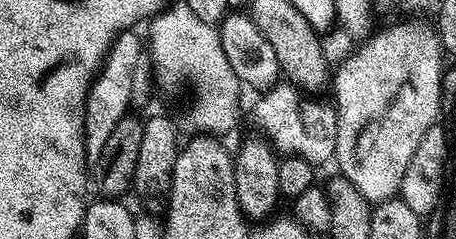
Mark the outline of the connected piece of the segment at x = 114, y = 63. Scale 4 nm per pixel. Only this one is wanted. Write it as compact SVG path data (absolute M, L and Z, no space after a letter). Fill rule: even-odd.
M124 31L117 35L115 43L108 52L105 62L91 86L84 109L84 150L89 163L97 163L102 154L103 145L114 132L118 121L127 117L131 109L134 68L142 60L144 42L136 34L137 31Z

